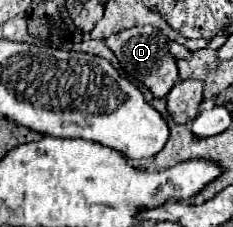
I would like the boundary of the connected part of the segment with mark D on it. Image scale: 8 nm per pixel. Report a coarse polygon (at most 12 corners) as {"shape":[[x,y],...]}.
{"shape":[[151,26],[105,40],[131,78],[165,98],[179,78]]}

